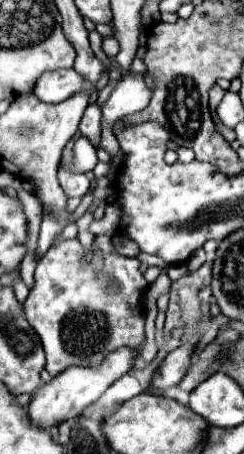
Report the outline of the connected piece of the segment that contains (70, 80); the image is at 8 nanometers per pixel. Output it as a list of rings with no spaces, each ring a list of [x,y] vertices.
[[[59,69],[59,71],[47,71],[43,73],[35,85],[31,87],[31,95],[41,99],[43,103],[61,103],[67,97],[71,97],[77,91],[89,91],[91,95],[95,89],[89,89],[85,81],[73,71],[73,69]]]

